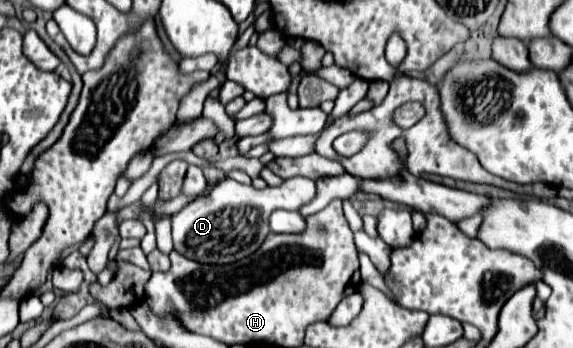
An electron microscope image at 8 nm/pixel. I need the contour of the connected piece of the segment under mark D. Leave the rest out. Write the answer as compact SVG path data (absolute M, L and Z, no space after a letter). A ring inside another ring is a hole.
M303 176L285 180L277 188L255 190L231 178L219 180L211 190L189 202L181 212L171 216L175 250L183 256L199 256L203 264L231 264L253 254L267 236L267 218L275 208L297 210L315 196L315 182ZM233 210L233 222L231 222Z

